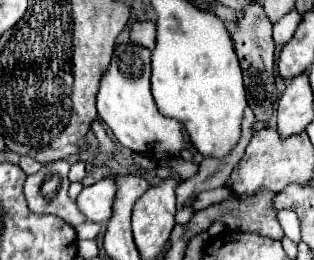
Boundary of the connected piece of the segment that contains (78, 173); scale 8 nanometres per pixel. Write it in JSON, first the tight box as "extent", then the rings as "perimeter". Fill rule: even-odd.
{"extent":[68,161,94,183],"perimeter":[[[78,161],[78,163],[74,163],[74,165],[72,165],[68,179],[70,179],[72,183],[76,183],[76,181],[82,181],[86,175],[90,175],[90,173],[92,173],[92,167],[94,167],[92,163],[84,163],[84,161]]]}

